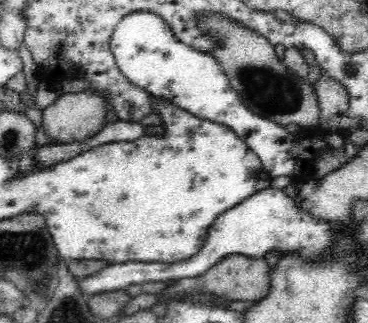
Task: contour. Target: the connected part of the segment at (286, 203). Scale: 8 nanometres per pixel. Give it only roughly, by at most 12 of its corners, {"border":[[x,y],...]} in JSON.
{"border":[[276,187],[220,214],[174,264],[105,265],[84,294],[202,276],[228,255],[316,260],[334,229]]}

